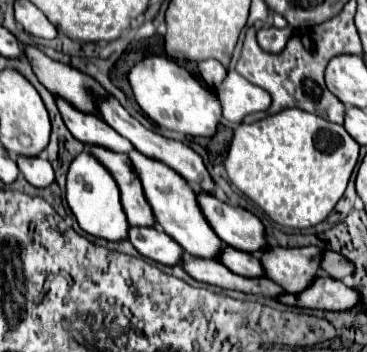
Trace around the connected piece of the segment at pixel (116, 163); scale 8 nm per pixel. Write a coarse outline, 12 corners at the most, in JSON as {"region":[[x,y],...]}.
{"region":[[94,146],[92,154],[112,172],[130,226],[152,228],[152,208],[124,154]]}

